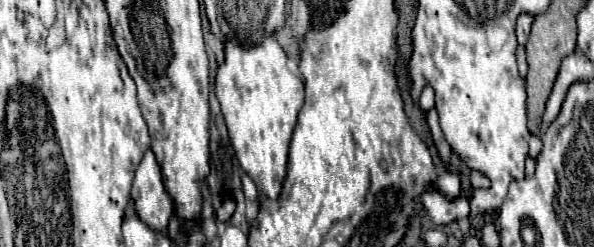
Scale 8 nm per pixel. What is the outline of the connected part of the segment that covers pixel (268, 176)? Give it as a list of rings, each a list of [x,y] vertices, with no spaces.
[[[271,35],[251,47],[241,47],[227,37],[223,51],[225,61],[217,67],[215,95],[229,131],[229,141],[241,169],[267,197],[277,199],[285,179],[293,127],[303,105],[303,79],[287,69],[285,51]]]

